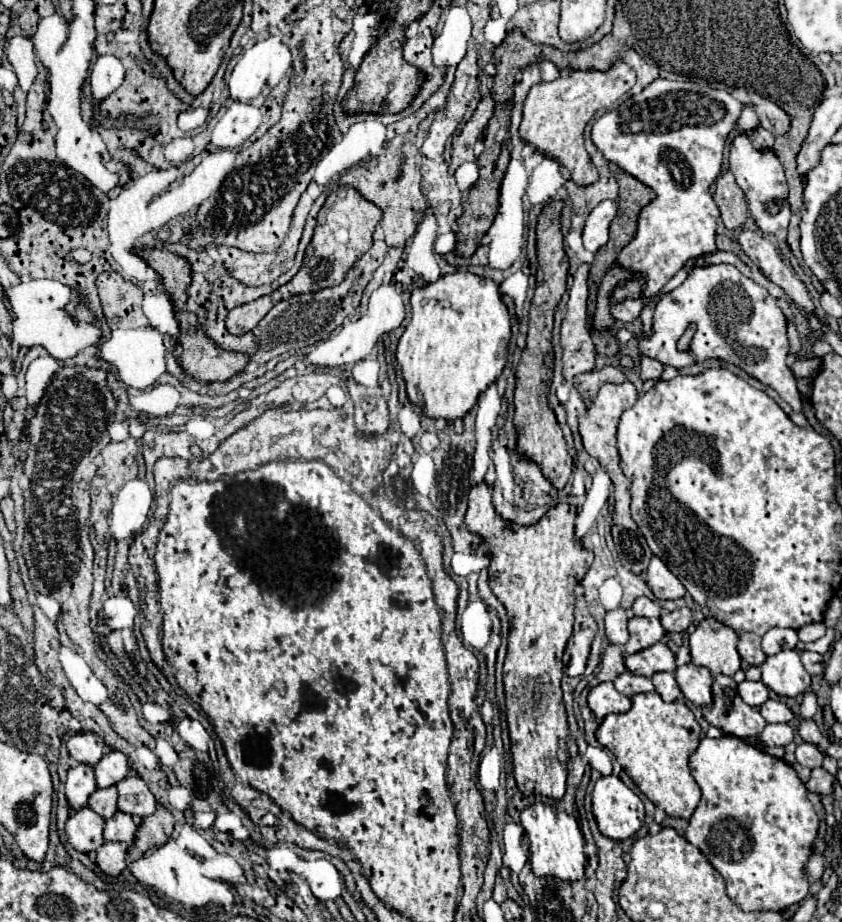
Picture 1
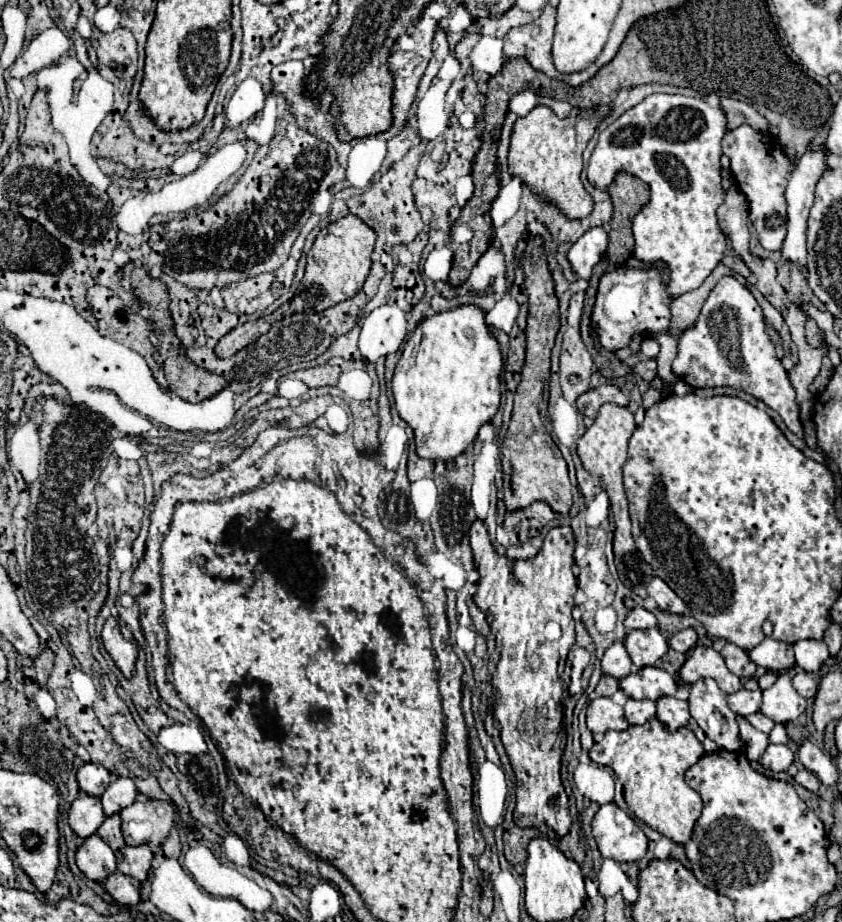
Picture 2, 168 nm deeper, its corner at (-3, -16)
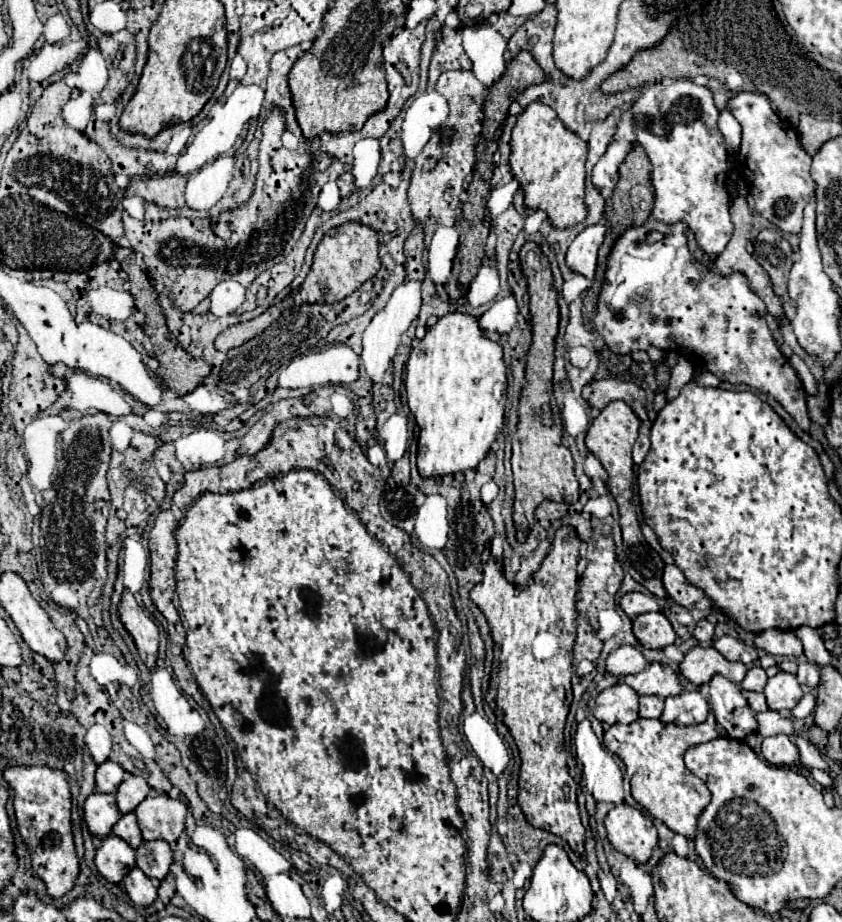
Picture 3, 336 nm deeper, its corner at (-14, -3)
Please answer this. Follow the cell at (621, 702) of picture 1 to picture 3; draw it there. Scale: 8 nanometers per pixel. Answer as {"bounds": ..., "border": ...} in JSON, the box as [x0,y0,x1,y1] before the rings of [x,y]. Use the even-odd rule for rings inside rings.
{"bounds":[594,683,638,727],"border":[[[616,683],[596,697],[594,717],[606,727],[614,723],[632,723],[638,719],[638,693],[626,683]]]}

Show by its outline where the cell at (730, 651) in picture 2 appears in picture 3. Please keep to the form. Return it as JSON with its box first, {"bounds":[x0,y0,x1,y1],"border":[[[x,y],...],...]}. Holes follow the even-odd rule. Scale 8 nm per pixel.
{"bounds":[714,635,758,665],"border":[[[724,635],[720,639],[714,641],[714,647],[728,659],[728,661],[742,661],[746,665],[754,663],[758,659],[758,651],[756,647],[748,647],[746,643],[738,641],[736,637]]]}

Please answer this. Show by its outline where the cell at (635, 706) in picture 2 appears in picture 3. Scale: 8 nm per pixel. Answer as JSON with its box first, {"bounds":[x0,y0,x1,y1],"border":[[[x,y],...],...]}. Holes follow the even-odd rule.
{"bounds":[640,695,664,719],"border":[[[642,695],[640,697],[640,717],[658,719],[664,709],[664,697],[658,695]]]}

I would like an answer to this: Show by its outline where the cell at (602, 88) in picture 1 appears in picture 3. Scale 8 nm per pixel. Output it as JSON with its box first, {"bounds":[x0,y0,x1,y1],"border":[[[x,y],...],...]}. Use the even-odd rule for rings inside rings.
{"bounds":[510,101,588,229],"border":[[[534,101],[524,109],[522,115],[518,115],[510,145],[510,167],[514,177],[520,181],[520,187],[524,189],[524,203],[534,209],[544,209],[552,223],[560,229],[582,223],[588,215],[584,203],[584,163],[588,155],[588,141],[570,131],[558,119],[552,107]]]}

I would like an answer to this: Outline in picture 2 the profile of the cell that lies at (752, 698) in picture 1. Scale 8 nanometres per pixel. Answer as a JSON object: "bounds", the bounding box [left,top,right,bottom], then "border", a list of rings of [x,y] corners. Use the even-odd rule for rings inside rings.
{"bounds":[727,690,761,716],"border":[[[737,690],[733,694],[727,696],[727,702],[729,702],[729,708],[739,714],[739,716],[747,716],[747,714],[753,714],[753,712],[759,712],[759,706],[761,706],[761,692],[753,692],[753,690]]]}

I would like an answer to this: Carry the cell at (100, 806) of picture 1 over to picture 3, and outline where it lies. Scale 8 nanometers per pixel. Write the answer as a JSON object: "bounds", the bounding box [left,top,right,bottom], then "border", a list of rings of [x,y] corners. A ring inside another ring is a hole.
{"bounds":[112,813,142,849],"border":[[[124,813],[124,815],[116,821],[112,833],[118,835],[118,837],[122,837],[122,839],[124,839],[130,847],[134,847],[134,849],[142,843],[142,833],[140,833],[140,829],[138,829],[136,815],[134,815],[134,813]]]}

